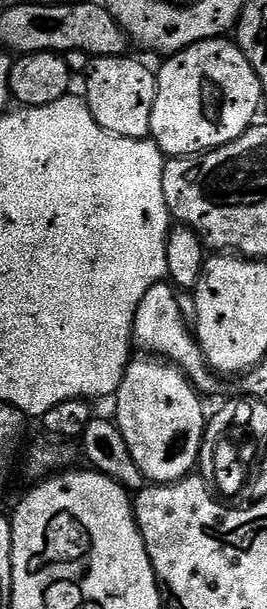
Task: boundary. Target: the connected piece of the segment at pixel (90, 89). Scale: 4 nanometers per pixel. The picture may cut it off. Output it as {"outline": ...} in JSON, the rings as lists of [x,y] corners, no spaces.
{"outline":[[[131,55],[96,57],[87,66],[85,80],[87,80],[85,100],[93,119],[97,119],[99,126],[125,139],[145,141],[150,138],[153,103],[159,90],[153,69],[134,61]]]}

